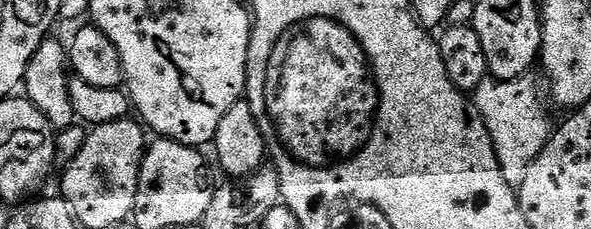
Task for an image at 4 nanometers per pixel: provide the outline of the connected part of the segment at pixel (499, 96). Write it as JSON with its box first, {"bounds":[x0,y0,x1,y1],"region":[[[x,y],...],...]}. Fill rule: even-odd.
{"bounds":[473,77,553,185],"region":[[[488,77],[477,85],[473,92],[473,102],[491,134],[491,140],[497,153],[497,161],[512,185],[525,181],[529,165],[537,161],[541,149],[551,139],[553,122],[547,116],[547,107],[539,96],[539,91],[530,83],[530,78],[496,79]]]}

